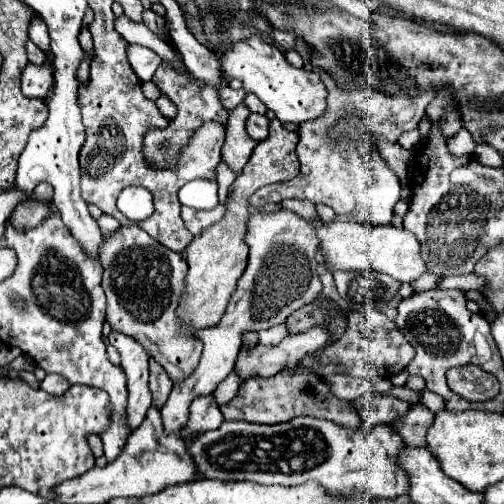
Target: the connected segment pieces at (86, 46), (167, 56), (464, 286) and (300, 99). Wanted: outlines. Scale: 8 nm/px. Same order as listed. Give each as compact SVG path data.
M88 26L82 28L78 40L80 42L82 49L86 53L88 53L92 57L92 59L94 59L96 53L93 46L92 36L88 30Z
M118 16L114 20L114 28L128 44L146 46L146 48L154 50L162 60L170 60L170 64L174 64L176 68L182 64L180 56L176 52L172 52L172 48L164 40L160 40L154 32L150 32L142 22L134 22L128 16Z
M470 272L470 274L464 274L464 276L454 276L454 278L442 278L440 282L440 288L458 288L458 290L480 290L486 282L480 280L480 276L476 272Z
M260 38L240 40L238 44L232 44L230 50L224 50L222 68L230 78L242 80L244 88L256 94L280 122L302 124L316 120L326 112L326 86L322 84L320 76L306 72L304 68L290 66L274 46L266 44Z

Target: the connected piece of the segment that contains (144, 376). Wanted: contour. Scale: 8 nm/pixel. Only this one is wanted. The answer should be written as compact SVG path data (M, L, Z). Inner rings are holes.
M112 332L108 340L122 356L122 370L128 384L126 420L130 430L136 430L144 422L146 412L152 404L152 394L148 388L148 356L136 340L130 340L130 336Z

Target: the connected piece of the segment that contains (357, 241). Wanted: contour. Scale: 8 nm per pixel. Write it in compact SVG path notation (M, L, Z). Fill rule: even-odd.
M340 220L340 222L318 222L318 238L320 238L320 250L318 250L318 258L320 254L326 254L326 260L328 260L328 266L330 270L374 270L374 272L384 272L388 276L394 276L398 282L414 282L416 278L420 278L424 272L426 272L426 264L420 256L420 244L416 240L416 236L412 232L408 232L406 228L396 228L392 224L386 224L386 226L380 226L380 224L358 224L358 222L346 222L346 220Z

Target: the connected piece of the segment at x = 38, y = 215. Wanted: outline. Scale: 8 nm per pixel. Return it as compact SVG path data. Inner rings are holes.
M29 201L19 204L12 212L9 220L19 230L29 230L34 224L38 224L42 218L46 218L44 204Z

